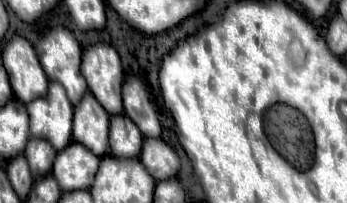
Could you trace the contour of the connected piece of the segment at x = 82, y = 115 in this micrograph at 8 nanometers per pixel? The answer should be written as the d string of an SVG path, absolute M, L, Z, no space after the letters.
M88 91L82 97L82 101L74 107L74 127L72 127L74 141L82 143L98 157L104 157L108 153L108 121L110 115Z

